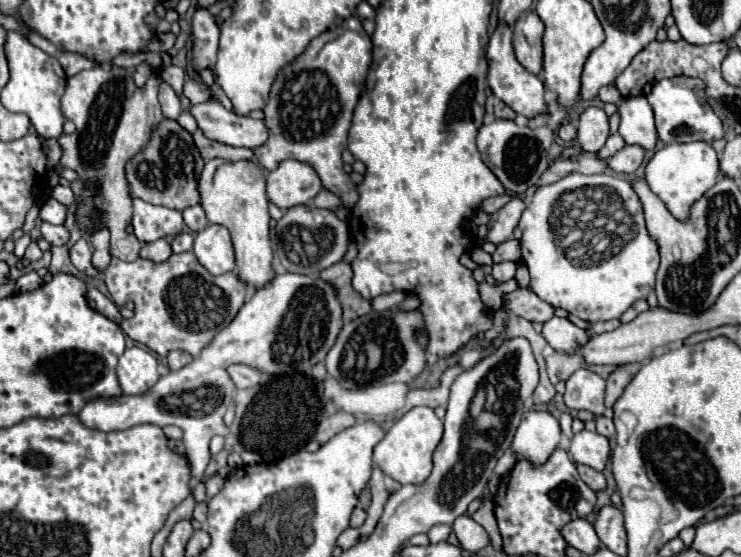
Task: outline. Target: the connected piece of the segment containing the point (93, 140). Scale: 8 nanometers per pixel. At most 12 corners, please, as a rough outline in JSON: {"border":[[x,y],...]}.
{"border":[[83,70],[67,80],[61,166],[81,182],[79,224],[105,212],[111,256],[133,262],[125,162],[163,120],[161,74]]}

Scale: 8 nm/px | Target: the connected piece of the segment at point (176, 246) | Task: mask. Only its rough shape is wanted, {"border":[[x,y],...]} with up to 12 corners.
{"border":[[183,232],[171,240],[175,254],[193,248],[193,236]]}

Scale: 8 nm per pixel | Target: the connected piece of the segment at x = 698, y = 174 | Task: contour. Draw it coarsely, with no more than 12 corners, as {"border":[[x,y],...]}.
{"border":[[707,142],[669,144],[645,180],[675,218],[715,184]]}

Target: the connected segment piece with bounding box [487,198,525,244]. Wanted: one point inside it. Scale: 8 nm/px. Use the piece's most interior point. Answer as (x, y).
(503, 222)

